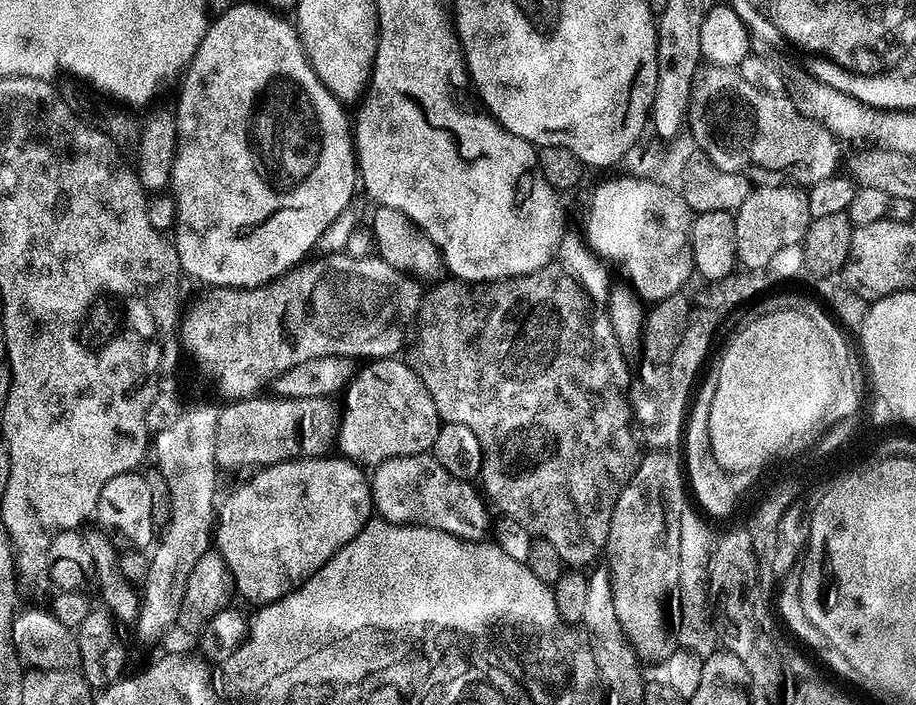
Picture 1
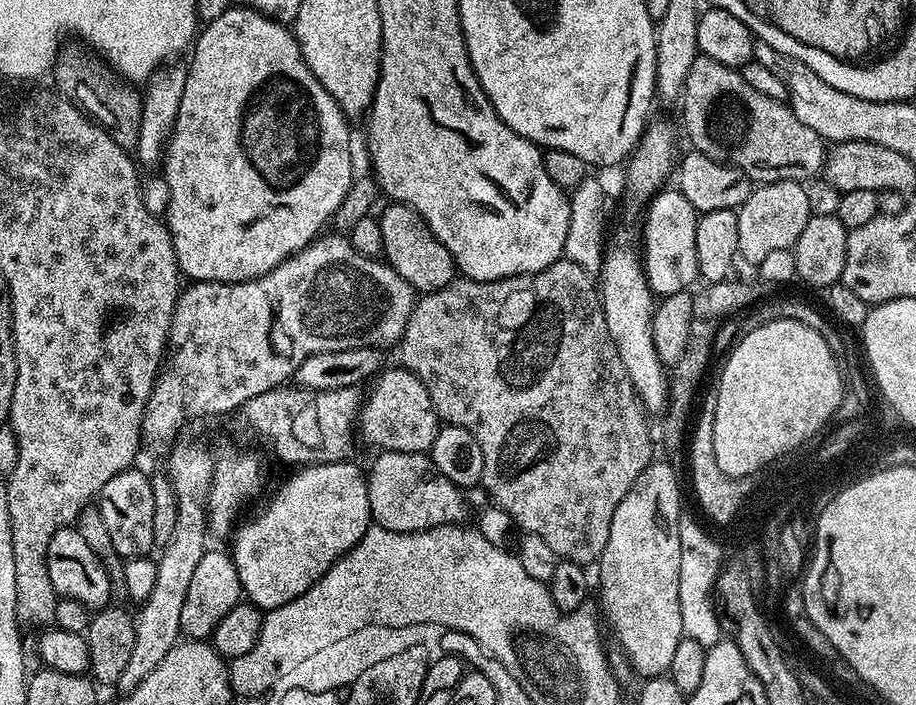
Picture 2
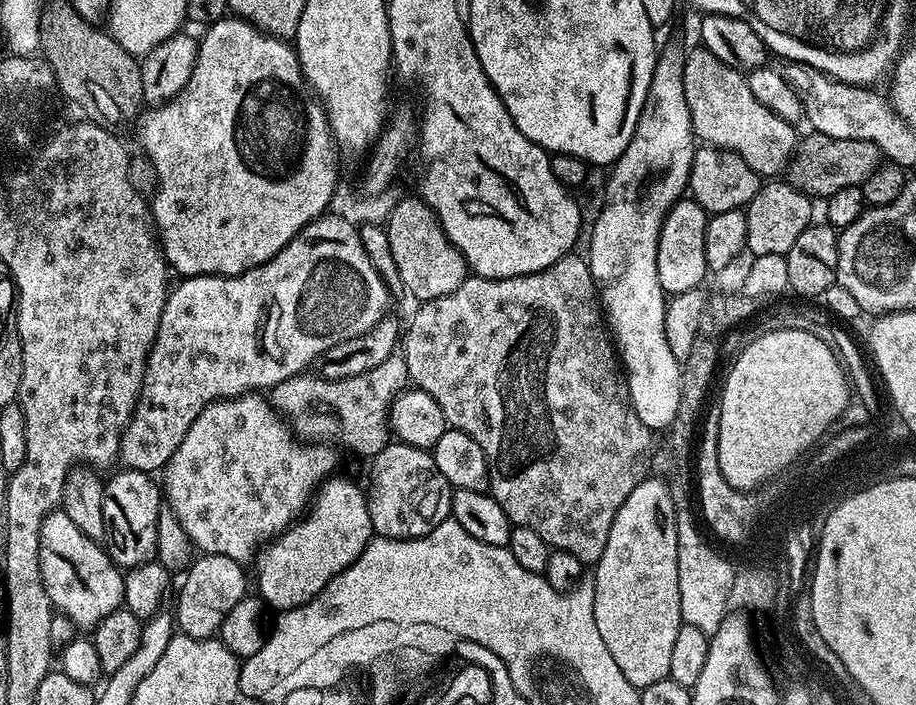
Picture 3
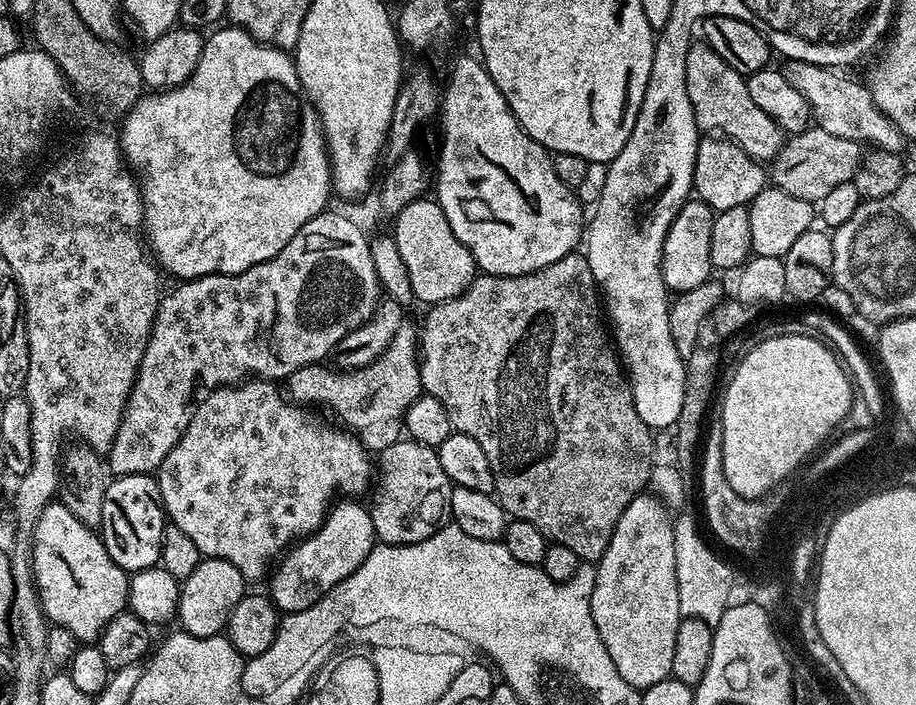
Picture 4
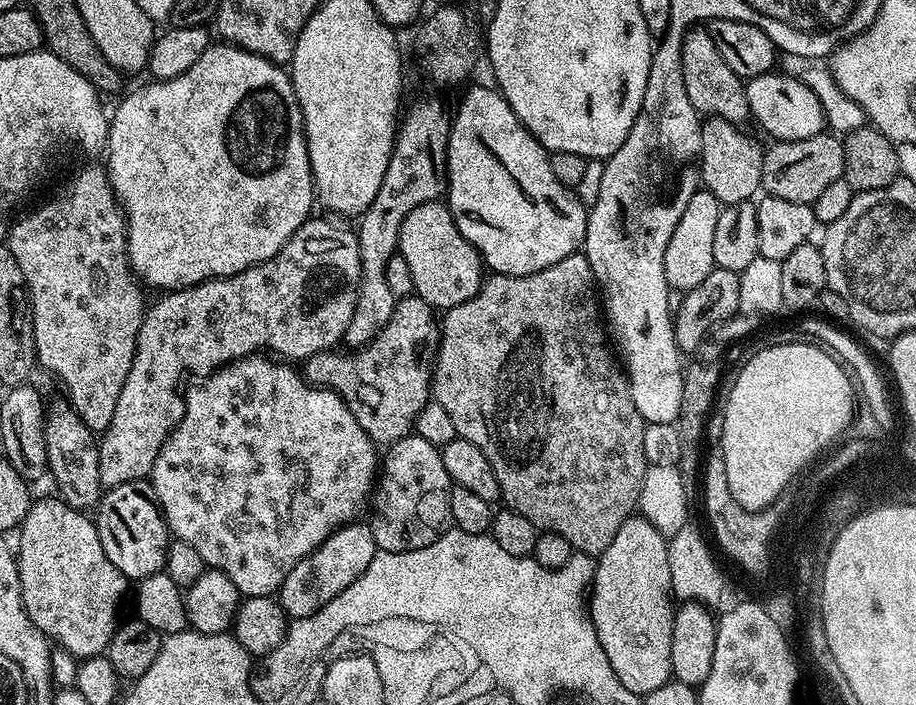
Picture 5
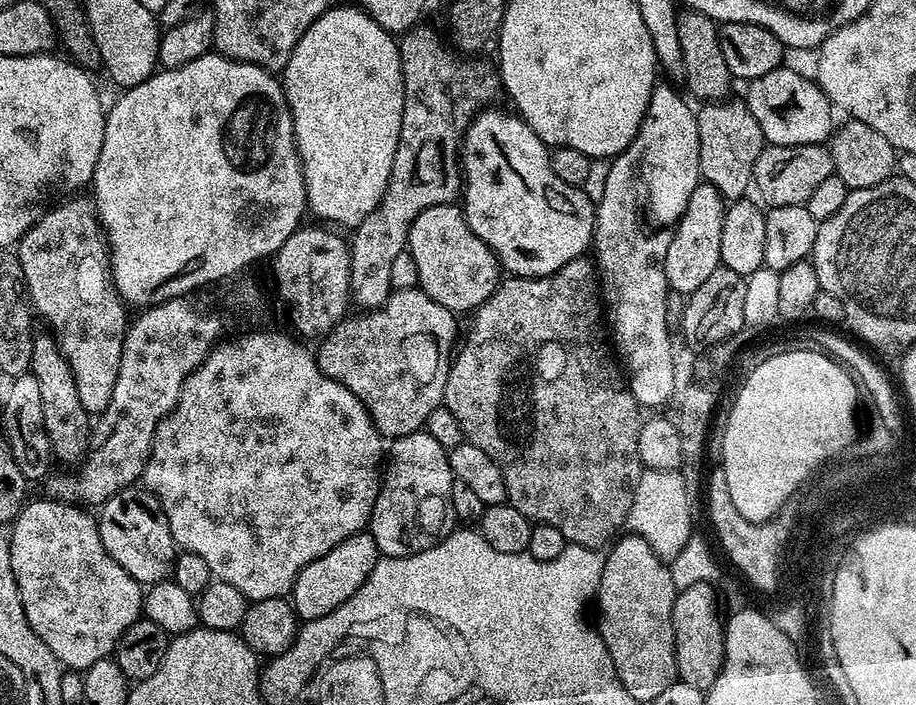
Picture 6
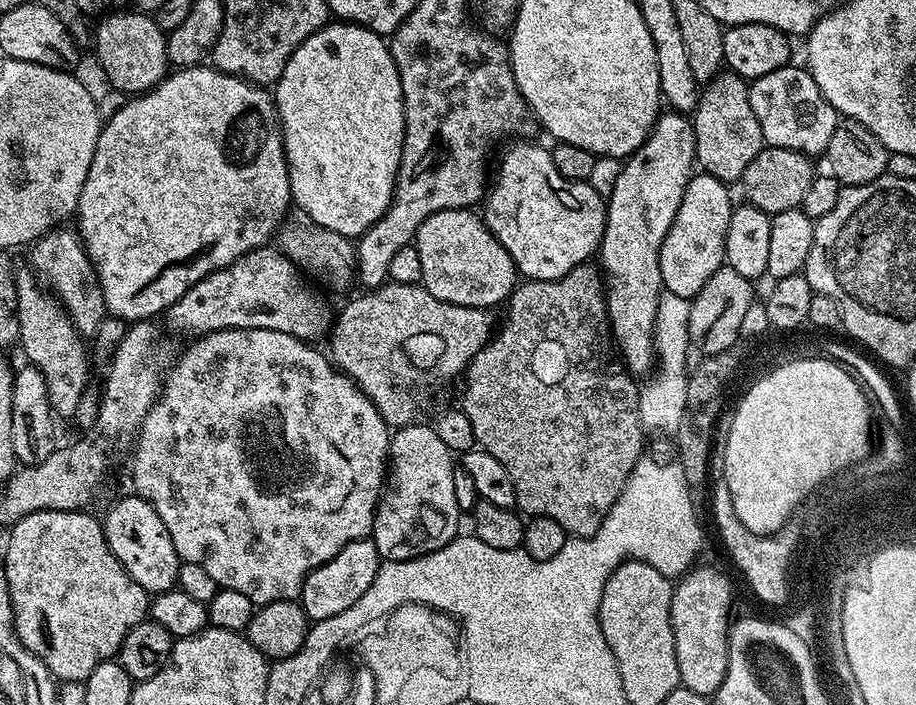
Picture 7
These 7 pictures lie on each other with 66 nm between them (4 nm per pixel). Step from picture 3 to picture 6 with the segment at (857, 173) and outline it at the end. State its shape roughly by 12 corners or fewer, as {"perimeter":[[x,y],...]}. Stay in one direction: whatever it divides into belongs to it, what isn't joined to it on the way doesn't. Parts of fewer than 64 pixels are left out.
{"perimeter":[[768,144],[752,188],[768,208],[807,205],[833,175],[824,144]]}

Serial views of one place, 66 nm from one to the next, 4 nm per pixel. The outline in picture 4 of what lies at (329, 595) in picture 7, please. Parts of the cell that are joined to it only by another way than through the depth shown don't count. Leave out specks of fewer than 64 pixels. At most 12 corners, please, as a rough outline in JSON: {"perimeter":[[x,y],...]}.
{"perimeter":[[333,503],[271,569],[281,613],[350,578],[378,541],[365,505]]}

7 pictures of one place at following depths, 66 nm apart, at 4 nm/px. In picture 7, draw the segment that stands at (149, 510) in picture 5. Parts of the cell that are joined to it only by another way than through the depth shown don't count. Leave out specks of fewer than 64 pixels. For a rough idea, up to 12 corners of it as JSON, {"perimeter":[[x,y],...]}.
{"perimeter":[[141,496],[102,516],[118,562],[149,594],[177,587],[181,558]]}

